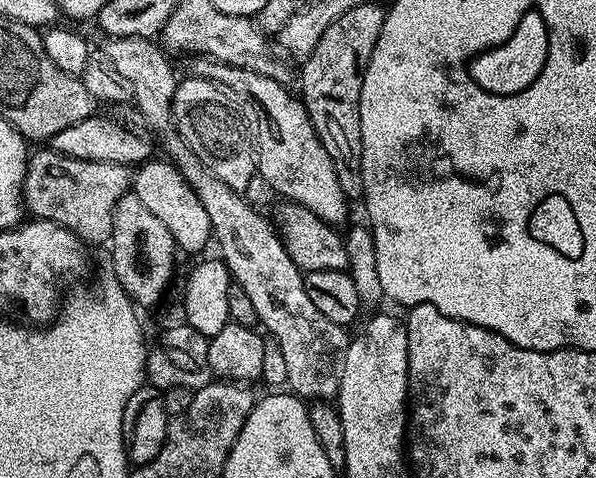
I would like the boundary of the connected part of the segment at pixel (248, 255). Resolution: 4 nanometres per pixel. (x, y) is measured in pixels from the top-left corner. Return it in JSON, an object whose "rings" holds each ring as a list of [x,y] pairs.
{"rings":[[[130,36],[129,38],[104,37],[102,39],[102,55],[107,56],[126,79],[132,82],[134,92],[134,105],[138,106],[146,124],[155,130],[161,138],[164,155],[175,168],[181,173],[191,188],[201,198],[201,206],[205,206],[205,214],[209,214],[211,223],[211,235],[214,243],[219,243],[218,255],[221,257],[227,269],[231,271],[231,279],[234,283],[249,294],[249,299],[253,302],[253,307],[257,309],[257,318],[262,327],[267,327],[270,339],[276,340],[281,346],[281,354],[285,357],[285,367],[289,373],[286,387],[294,395],[302,398],[307,402],[331,402],[339,396],[339,373],[343,366],[343,354],[347,351],[349,343],[348,329],[337,322],[329,322],[317,306],[309,299],[309,294],[303,288],[305,279],[304,273],[289,258],[285,250],[282,239],[271,229],[271,224],[254,208],[253,205],[247,204],[247,196],[235,192],[221,178],[217,178],[212,172],[204,166],[204,163],[197,158],[197,154],[189,149],[185,140],[181,138],[175,129],[174,116],[172,110],[172,98],[175,96],[176,86],[178,84],[178,75],[175,72],[167,58],[168,53],[150,37]]]}

